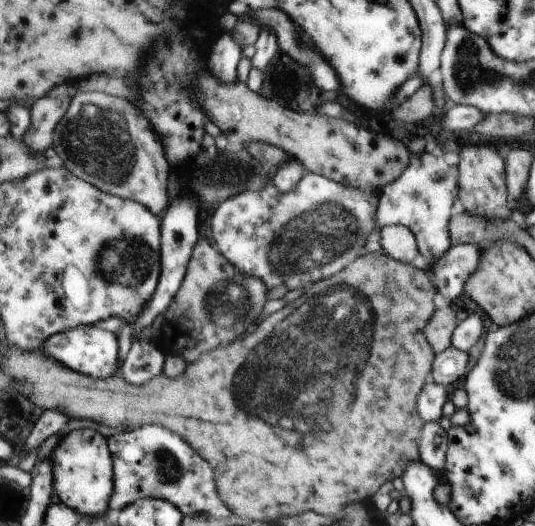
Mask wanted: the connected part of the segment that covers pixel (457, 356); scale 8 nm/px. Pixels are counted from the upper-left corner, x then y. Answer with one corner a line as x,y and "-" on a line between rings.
450,346
436,354
436,358
433,359
432,373
428,379
441,384
443,387
448,386
464,376
466,362
468,362
466,352

